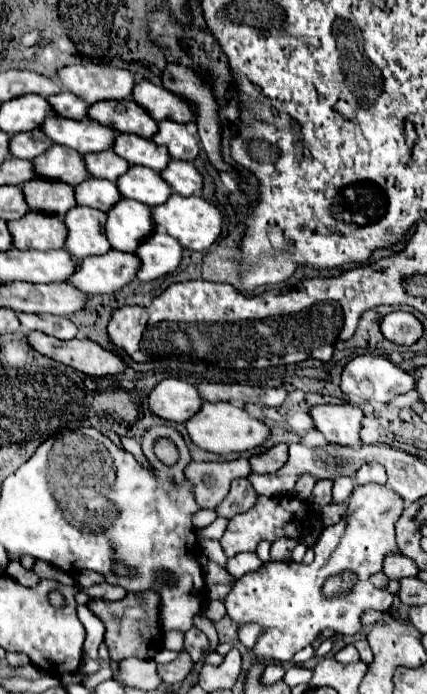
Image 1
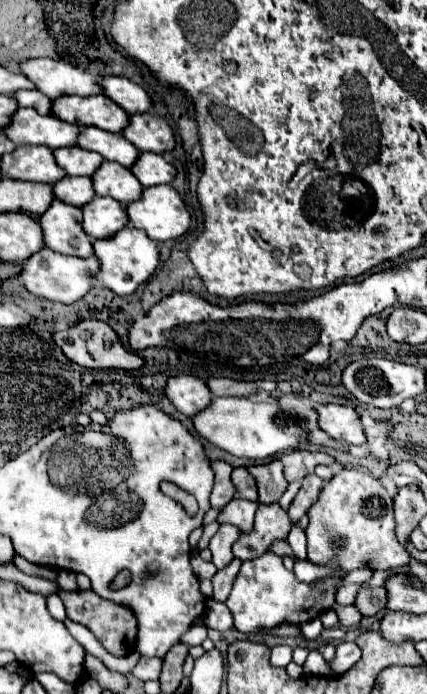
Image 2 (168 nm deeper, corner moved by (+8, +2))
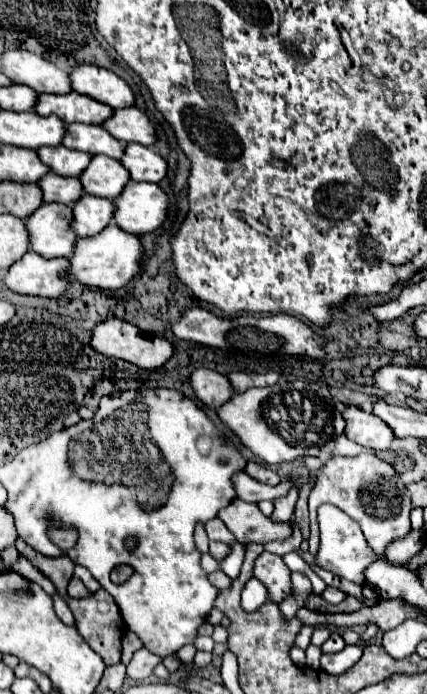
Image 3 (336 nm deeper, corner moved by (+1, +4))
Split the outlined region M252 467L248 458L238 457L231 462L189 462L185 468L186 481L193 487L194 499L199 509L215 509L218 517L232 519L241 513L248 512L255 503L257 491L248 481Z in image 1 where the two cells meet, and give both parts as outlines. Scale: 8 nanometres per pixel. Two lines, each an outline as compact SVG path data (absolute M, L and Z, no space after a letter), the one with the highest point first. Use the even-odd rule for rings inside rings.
M238 457L231 462L189 462L185 468L186 481L193 487L194 499L199 509L216 509L226 498L231 483L236 478L248 477L252 467L248 458Z
M247 477L236 478L230 486L226 498L216 507L218 517L232 519L241 513L248 512L255 503L257 491Z

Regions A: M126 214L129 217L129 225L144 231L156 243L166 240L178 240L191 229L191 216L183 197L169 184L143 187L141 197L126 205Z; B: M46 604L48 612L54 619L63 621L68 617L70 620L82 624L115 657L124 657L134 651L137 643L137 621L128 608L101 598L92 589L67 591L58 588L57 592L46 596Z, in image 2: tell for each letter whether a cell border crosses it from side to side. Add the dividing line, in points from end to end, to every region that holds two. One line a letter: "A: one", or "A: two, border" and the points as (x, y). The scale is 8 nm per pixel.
A: one
B: two, border (56, 593), (63, 603), (66, 617)

